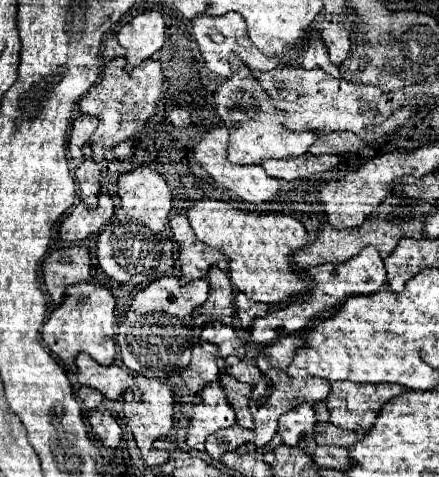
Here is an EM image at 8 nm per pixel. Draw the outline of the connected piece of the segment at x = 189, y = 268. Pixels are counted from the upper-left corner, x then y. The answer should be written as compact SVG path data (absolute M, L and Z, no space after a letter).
M176 215L172 221L170 221L170 227L172 227L172 233L174 233L174 239L178 243L178 259L180 259L180 279L183 282L190 282L192 279L202 279L206 277L208 269L212 265L220 265L220 267L226 267L228 265L228 259L204 245L192 231L186 215Z

